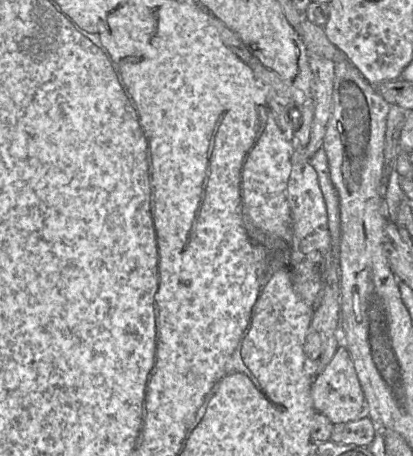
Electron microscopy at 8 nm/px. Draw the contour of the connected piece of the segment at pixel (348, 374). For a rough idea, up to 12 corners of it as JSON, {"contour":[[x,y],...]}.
{"contour":[[340,344],[314,379],[315,410],[333,424],[366,415],[364,391]]}

